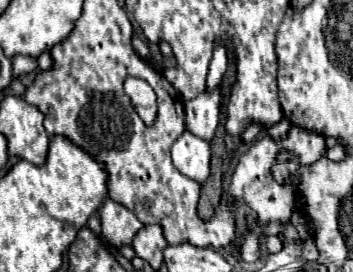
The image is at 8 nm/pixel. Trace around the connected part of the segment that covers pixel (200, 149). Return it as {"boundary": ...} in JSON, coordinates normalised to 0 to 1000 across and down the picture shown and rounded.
{"boundary":[[[521,478],[521,493],[487,529],[487,588],[493,610],[533,654],[555,669],[578,669],[595,640],[595,522],[550,500]]]}

